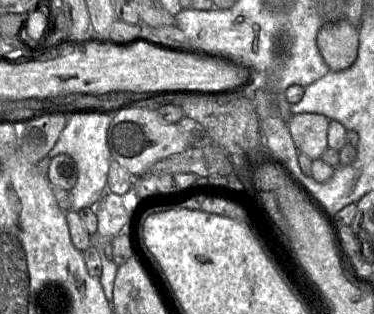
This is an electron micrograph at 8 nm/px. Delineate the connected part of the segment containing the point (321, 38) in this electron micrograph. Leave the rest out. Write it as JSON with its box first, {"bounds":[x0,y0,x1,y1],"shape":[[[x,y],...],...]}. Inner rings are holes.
{"bounds":[316,19,358,72],"shape":[[[345,19],[325,23],[317,33],[316,43],[331,72],[347,70],[358,55],[358,27]]]}

